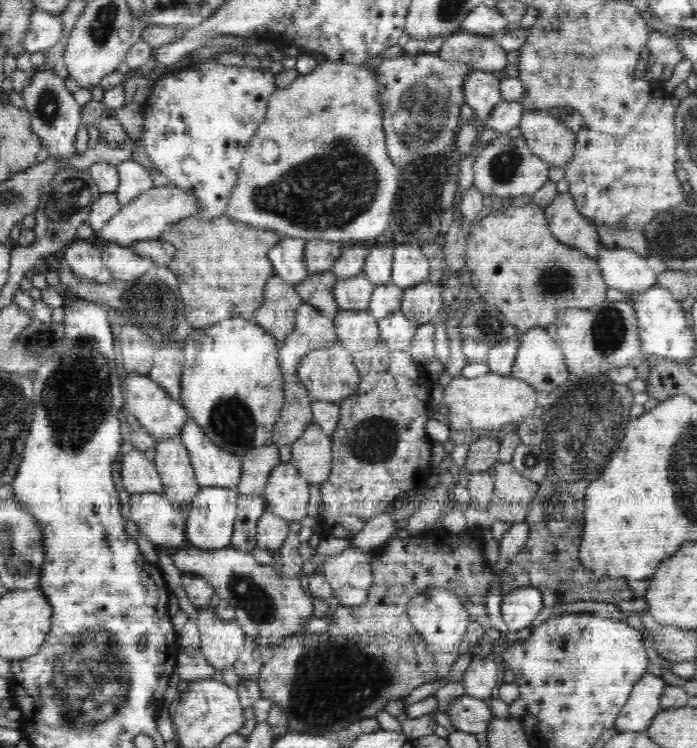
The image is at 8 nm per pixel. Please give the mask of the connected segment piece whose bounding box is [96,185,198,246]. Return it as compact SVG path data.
M174 185L155 186L140 194L130 204L123 206L96 235L102 236L110 243L129 246L138 240L158 239L168 225L186 217L194 217L196 212L198 212L196 196Z

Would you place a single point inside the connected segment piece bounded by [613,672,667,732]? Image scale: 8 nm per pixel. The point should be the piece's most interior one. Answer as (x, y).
(643, 704)

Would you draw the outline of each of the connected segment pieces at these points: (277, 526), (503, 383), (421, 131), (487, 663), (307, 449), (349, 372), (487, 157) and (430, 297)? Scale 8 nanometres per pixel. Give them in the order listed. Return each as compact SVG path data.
M266 509L256 524L256 546L276 555L276 551L284 544L290 532L287 520Z
M489 372L476 378L462 375L454 377L445 386L442 403L448 406L451 429L471 435L481 431L500 430L506 424L517 423L532 416L540 396L527 382Z
M412 53L384 59L375 68L375 77L378 81L379 102L383 106L383 129L385 143L392 162L398 167L410 164L420 156L430 154L444 154L454 144L456 134L460 130L460 107L464 106L464 84L468 74L475 70L464 61L444 61L444 68L440 72L438 64L441 60L434 60L435 53L414 55Z
M493 657L472 659L463 675L465 693L474 698L487 699L499 687L502 664Z
M312 424L291 444L291 462L310 484L326 482L333 456L331 436Z
M338 341L327 348L306 354L296 370L296 375L314 400L332 403L340 403L344 398L352 396L358 390L358 380L360 380L358 369L354 365L353 354Z
M504 133L491 140L476 158L473 164L473 185L485 195L499 196L508 203L516 196L524 196L524 194L532 195L537 190L540 190L549 180L548 172L550 172L550 168L549 162L542 160L540 156L532 153L524 137L511 138L508 133Z
M429 281L403 290L401 312L416 326L431 323L443 307L442 286Z

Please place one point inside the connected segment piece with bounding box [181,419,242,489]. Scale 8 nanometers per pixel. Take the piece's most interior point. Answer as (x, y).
(213, 466)

